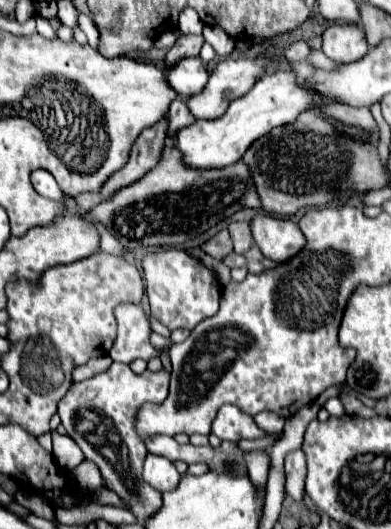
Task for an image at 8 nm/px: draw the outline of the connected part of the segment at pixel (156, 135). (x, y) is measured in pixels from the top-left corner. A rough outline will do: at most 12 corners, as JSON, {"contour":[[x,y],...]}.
{"contour":[[168,115],[138,135],[128,163],[98,193],[78,195],[90,211],[150,171],[164,147]]}

